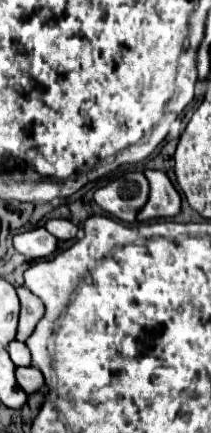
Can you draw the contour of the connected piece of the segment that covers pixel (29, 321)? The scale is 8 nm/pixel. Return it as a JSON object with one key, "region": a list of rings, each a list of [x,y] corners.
{"region":[[[16,287],[16,291],[18,291],[18,297],[20,297],[20,307],[22,307],[20,309],[20,321],[18,321],[16,339],[26,341],[30,337],[30,333],[34,331],[36,323],[42,319],[44,305],[26,287]]]}

